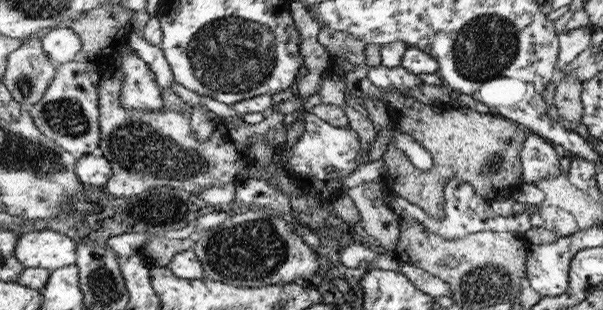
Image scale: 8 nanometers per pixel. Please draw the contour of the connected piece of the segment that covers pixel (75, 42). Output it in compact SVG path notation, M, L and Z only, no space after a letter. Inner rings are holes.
M56 23L55 28L42 35L45 50L52 60L59 65L77 60L79 52L83 50L84 40L80 34L72 29L70 24Z

